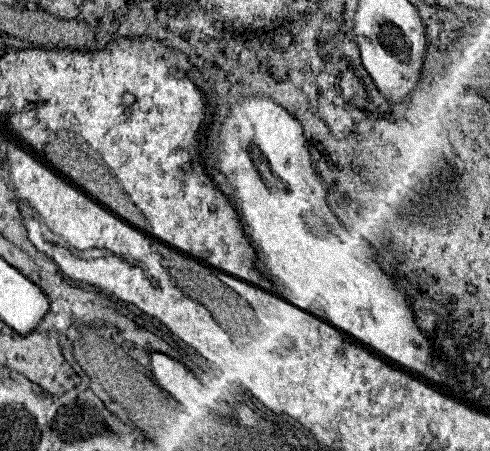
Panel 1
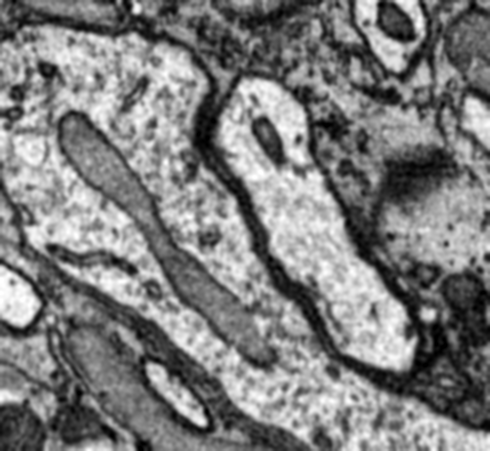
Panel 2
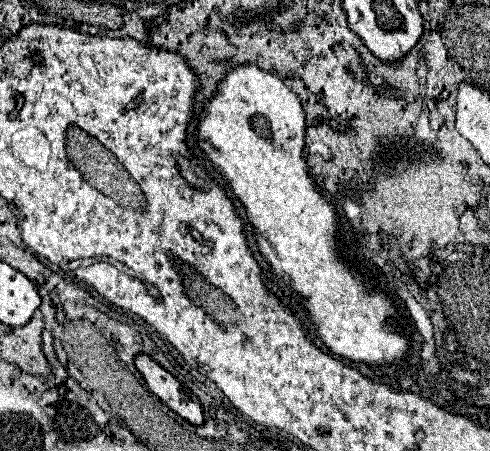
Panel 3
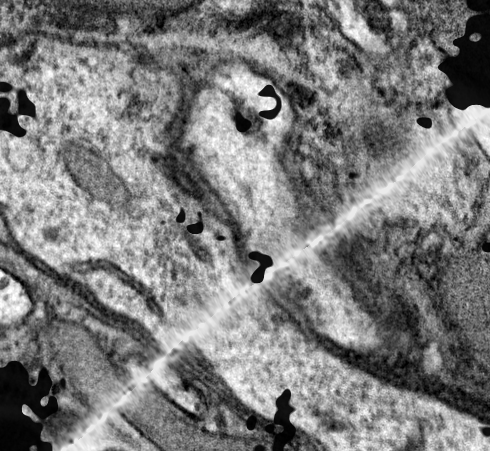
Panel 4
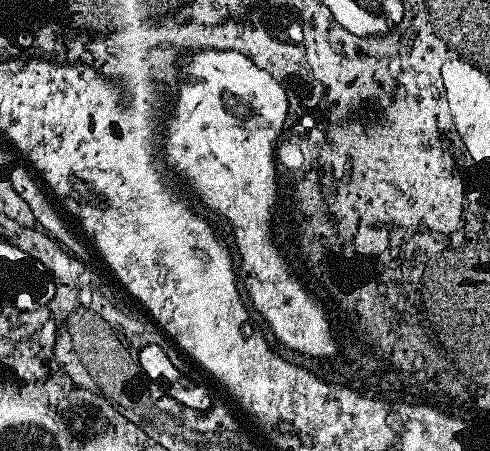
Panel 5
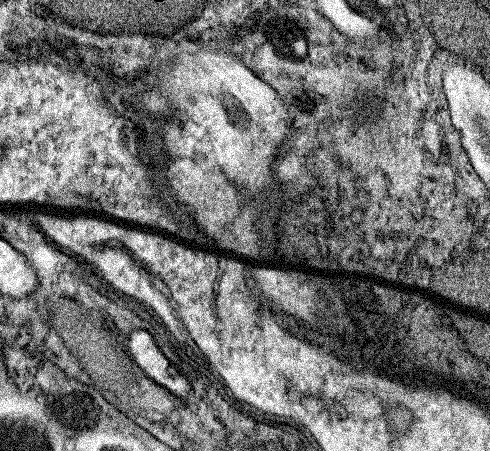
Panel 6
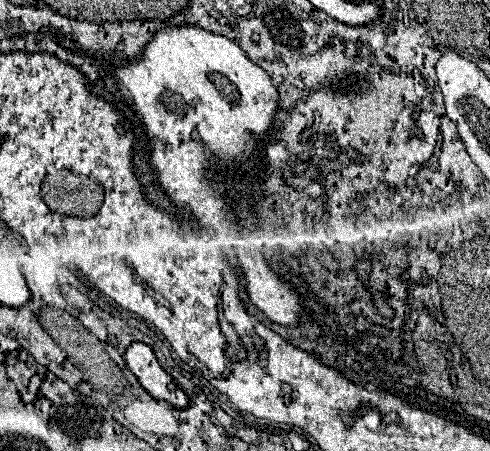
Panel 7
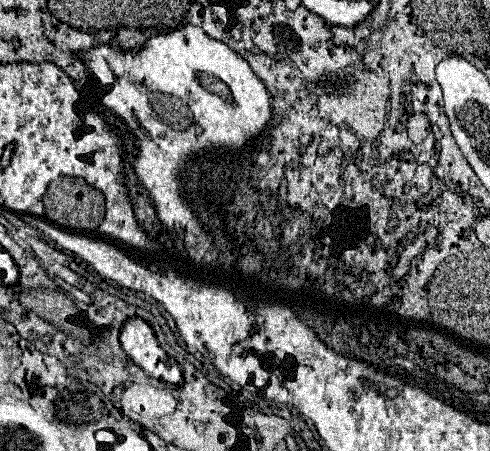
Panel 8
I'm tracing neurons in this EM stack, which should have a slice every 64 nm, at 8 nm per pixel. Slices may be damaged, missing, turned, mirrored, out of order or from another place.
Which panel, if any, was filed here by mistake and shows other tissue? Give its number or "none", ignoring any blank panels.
none

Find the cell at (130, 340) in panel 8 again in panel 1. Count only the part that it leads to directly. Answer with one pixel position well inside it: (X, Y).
(172, 375)

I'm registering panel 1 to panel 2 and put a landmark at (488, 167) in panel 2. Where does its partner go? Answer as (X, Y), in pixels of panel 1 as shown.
(487, 170)

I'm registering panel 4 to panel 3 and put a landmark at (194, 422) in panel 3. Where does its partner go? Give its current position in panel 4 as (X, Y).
(200, 418)

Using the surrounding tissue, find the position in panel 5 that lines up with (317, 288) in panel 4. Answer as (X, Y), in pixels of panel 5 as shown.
(297, 297)

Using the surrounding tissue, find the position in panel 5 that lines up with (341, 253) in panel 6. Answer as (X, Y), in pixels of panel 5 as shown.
(335, 240)

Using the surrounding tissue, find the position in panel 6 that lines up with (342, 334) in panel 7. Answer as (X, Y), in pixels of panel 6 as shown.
(338, 323)

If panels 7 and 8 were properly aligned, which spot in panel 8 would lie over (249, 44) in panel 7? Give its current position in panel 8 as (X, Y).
(251, 55)

